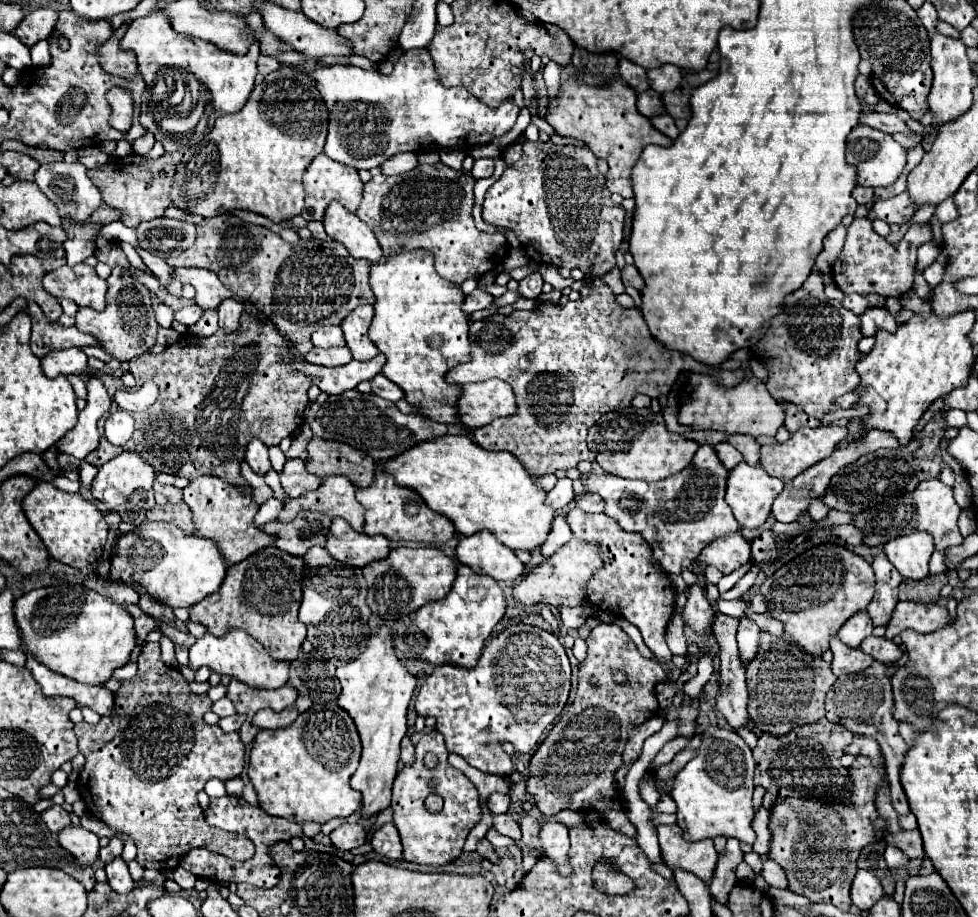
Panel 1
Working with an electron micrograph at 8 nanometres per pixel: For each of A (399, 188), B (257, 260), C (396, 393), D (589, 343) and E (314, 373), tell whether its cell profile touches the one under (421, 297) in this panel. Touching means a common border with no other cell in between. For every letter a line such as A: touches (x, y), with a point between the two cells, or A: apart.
A: touches (434, 263)
B: touches (369, 284)
C: touches (394, 383)
D: touches (462, 362)
E: touches (385, 360)

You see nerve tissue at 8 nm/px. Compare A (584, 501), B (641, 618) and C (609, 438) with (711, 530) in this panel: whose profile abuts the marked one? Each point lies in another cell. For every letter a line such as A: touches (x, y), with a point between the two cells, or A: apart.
A: touches (599, 496)
B: touches (641, 538)
C: touches (656, 480)

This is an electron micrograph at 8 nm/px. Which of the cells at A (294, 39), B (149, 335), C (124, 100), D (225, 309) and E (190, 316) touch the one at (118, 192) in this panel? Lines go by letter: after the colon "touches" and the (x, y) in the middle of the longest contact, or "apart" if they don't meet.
A: apart
B: apart
C: apart
D: apart
E: apart

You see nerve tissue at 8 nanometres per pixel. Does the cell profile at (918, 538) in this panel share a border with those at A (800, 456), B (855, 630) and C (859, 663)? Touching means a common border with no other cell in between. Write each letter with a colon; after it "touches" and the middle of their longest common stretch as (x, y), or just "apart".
A: apart
B: apart
C: apart

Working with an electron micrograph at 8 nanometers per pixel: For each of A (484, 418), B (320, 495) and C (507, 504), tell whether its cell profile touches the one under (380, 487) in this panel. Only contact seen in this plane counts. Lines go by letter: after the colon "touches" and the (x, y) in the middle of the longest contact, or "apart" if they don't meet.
A: apart
B: touches (361, 506)
C: touches (419, 496)

